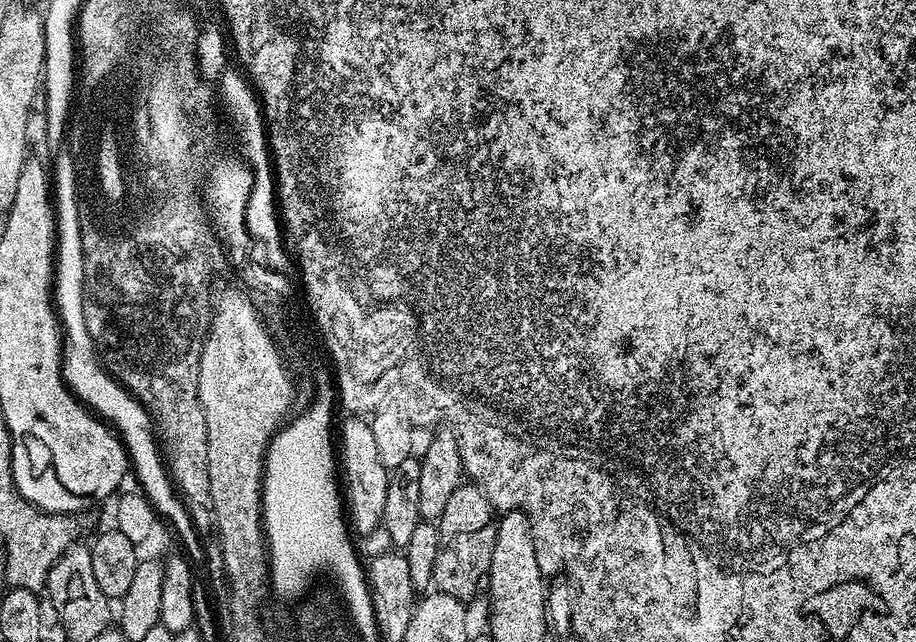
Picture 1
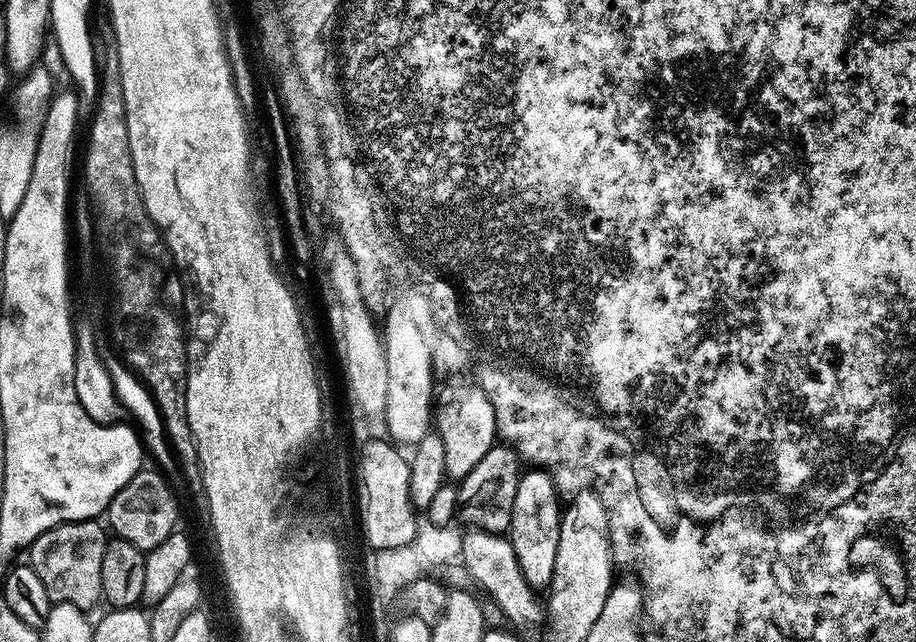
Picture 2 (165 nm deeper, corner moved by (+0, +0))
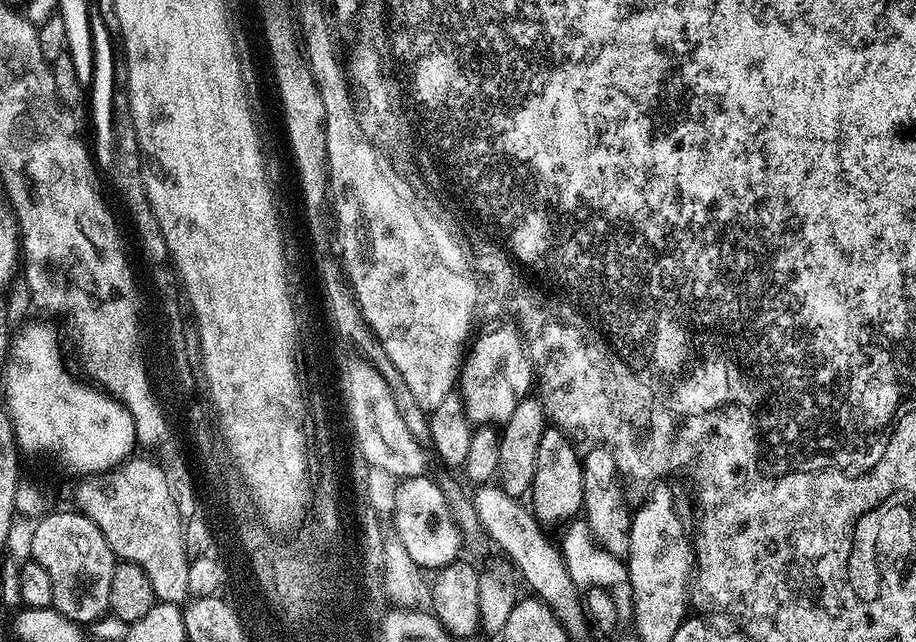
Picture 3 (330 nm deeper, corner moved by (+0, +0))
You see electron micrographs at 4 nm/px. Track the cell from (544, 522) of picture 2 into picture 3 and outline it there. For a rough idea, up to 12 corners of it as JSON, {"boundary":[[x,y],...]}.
{"boundary":[[545,427],[534,458],[530,509],[543,526],[584,507],[577,445]]}

